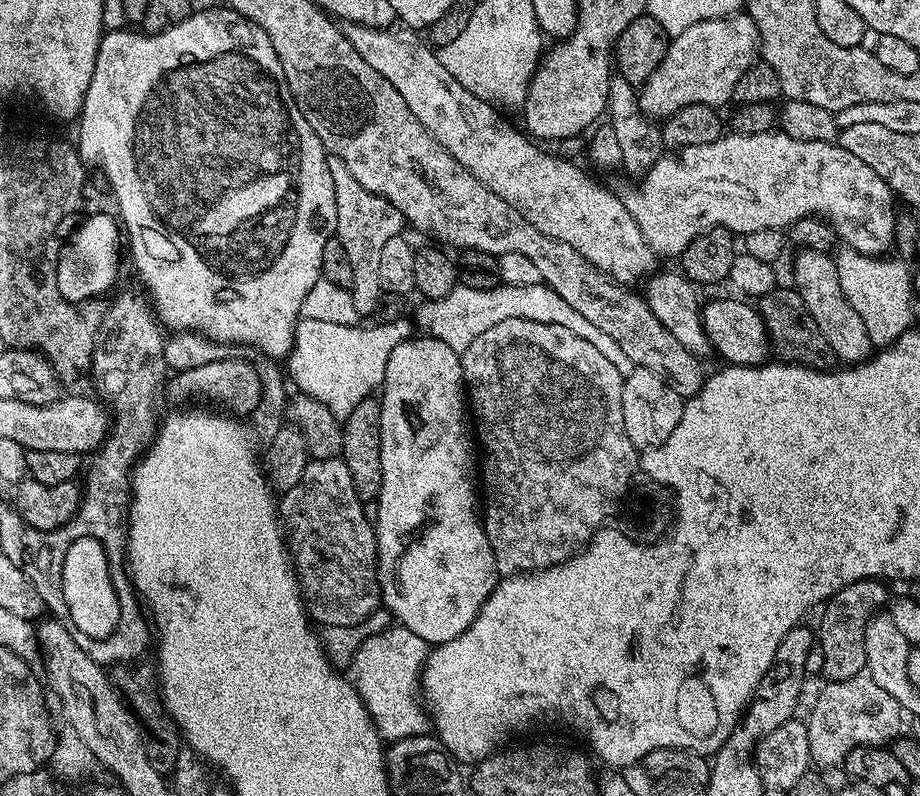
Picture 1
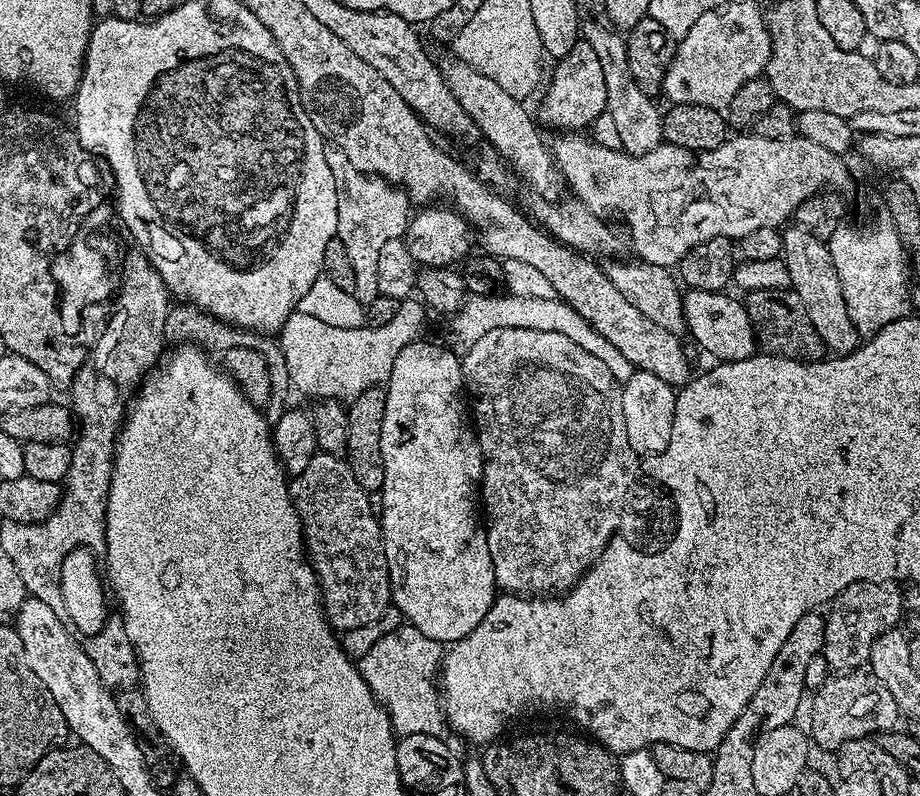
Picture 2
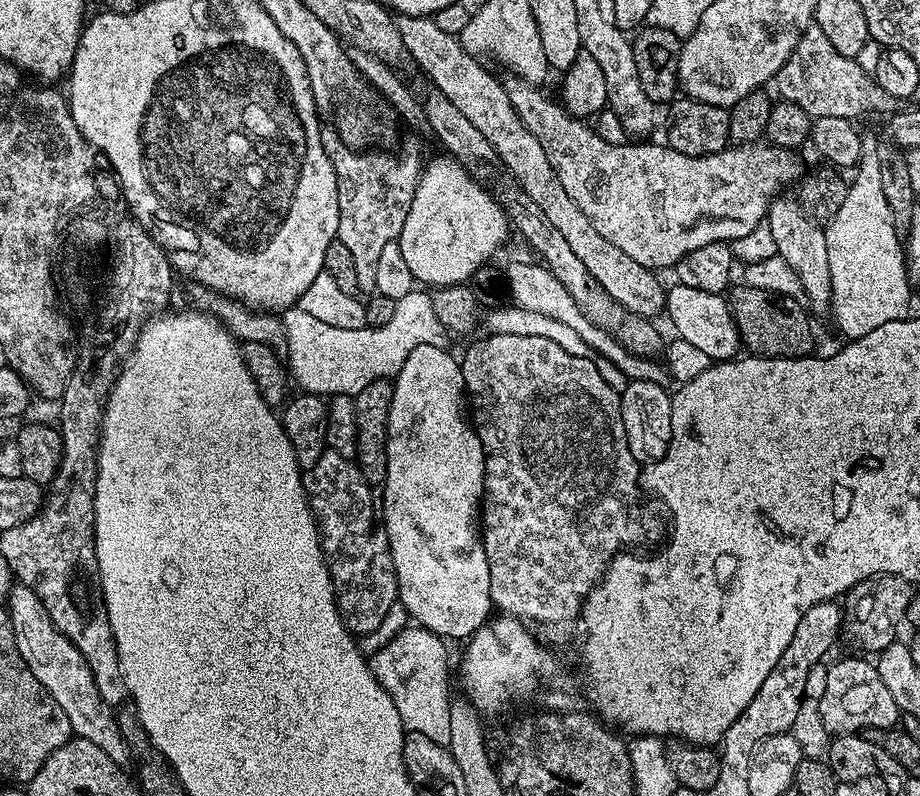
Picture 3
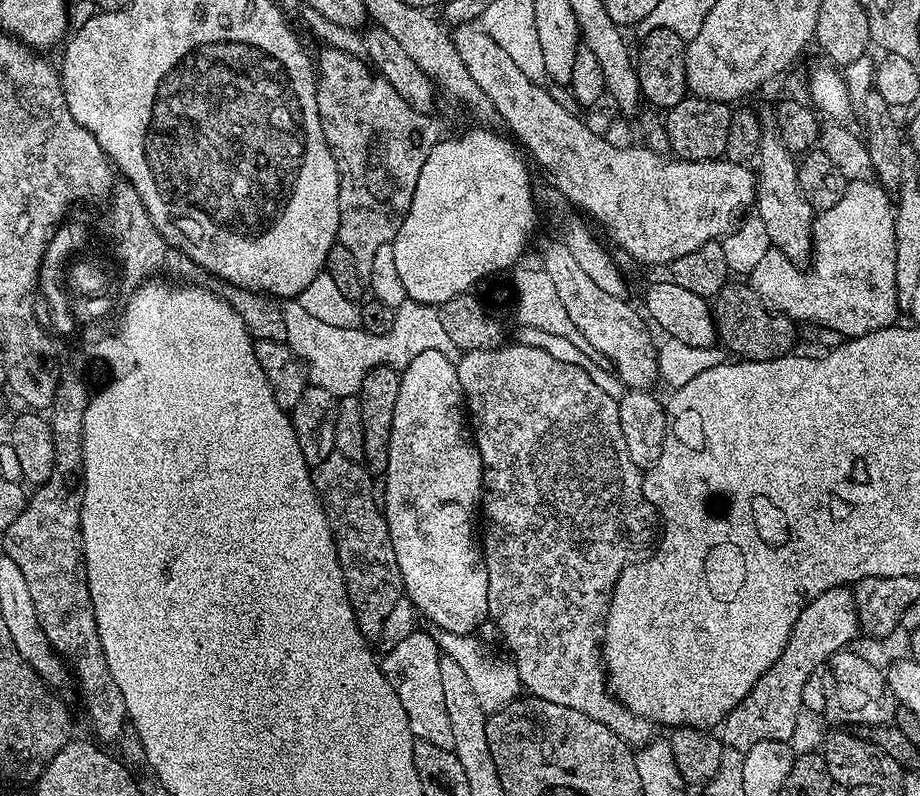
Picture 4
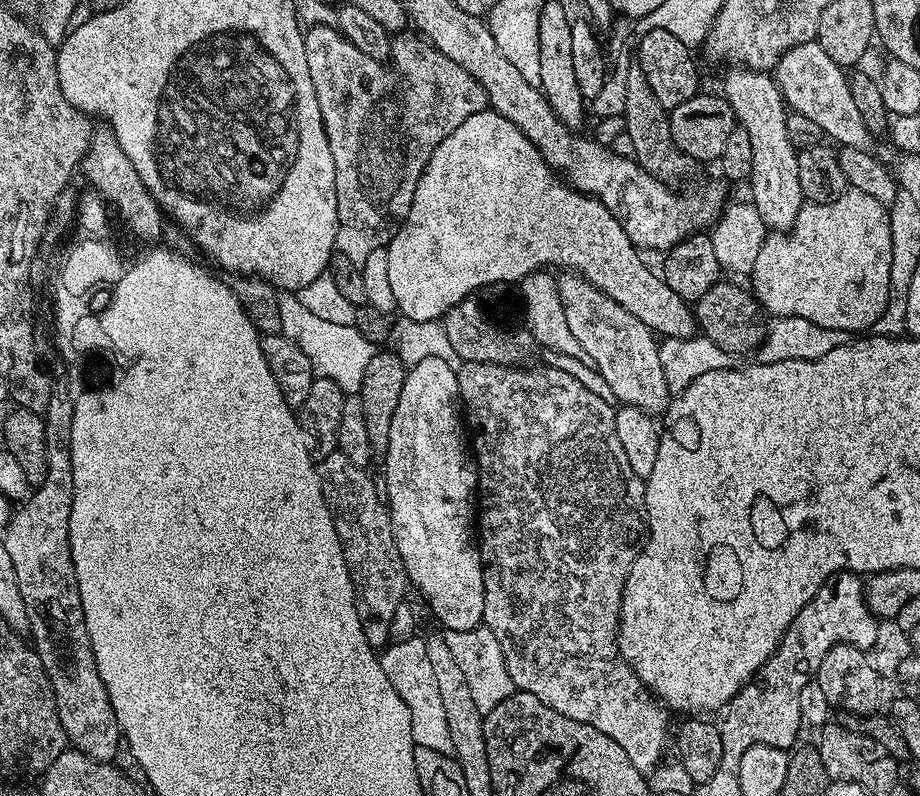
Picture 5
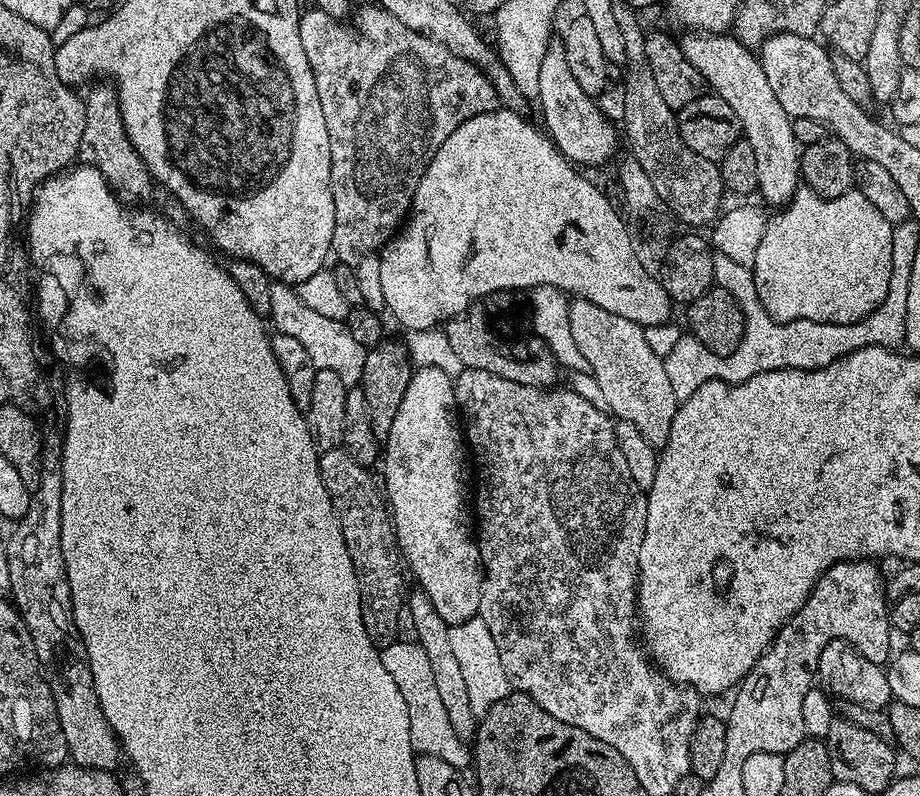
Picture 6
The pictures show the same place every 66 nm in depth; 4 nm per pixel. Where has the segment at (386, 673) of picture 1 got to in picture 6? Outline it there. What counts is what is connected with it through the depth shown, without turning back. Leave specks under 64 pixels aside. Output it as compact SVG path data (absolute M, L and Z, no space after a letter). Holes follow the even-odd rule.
M397 640L386 646L380 654L382 666L394 678L402 698L406 698L406 710L410 710L410 742L413 752L430 758L442 758L442 762L450 762L450 766L464 770L473 763L474 756L469 745L458 734L454 734L454 726L446 716L446 706L442 706L442 698L434 683L434 669L426 659L426 650L420 644L407 644Z

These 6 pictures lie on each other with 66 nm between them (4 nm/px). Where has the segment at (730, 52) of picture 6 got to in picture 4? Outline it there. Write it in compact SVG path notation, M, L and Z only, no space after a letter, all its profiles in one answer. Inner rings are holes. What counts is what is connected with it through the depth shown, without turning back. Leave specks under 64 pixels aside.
M768 130L760 139L758 157L758 181L756 183L755 215L762 218L766 231L772 239L772 247L777 248L786 258L797 262L811 257L814 252L814 210L800 189L798 182L797 157L786 146L782 146L775 131Z

